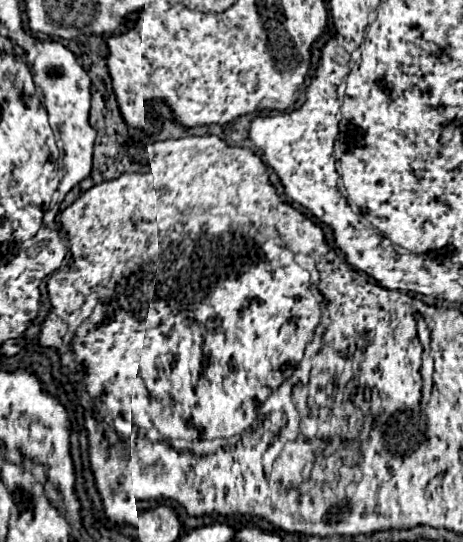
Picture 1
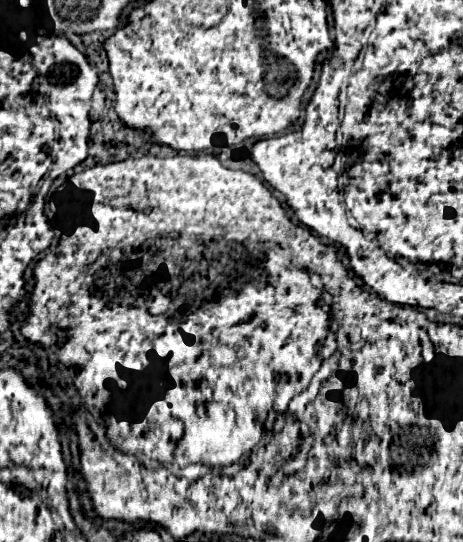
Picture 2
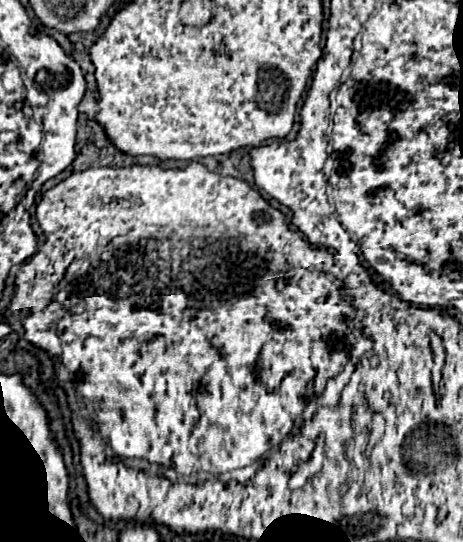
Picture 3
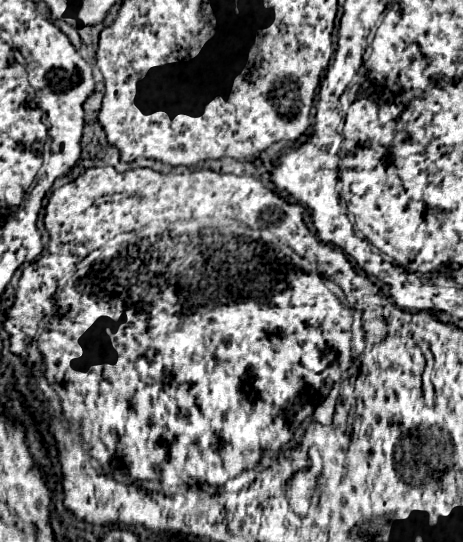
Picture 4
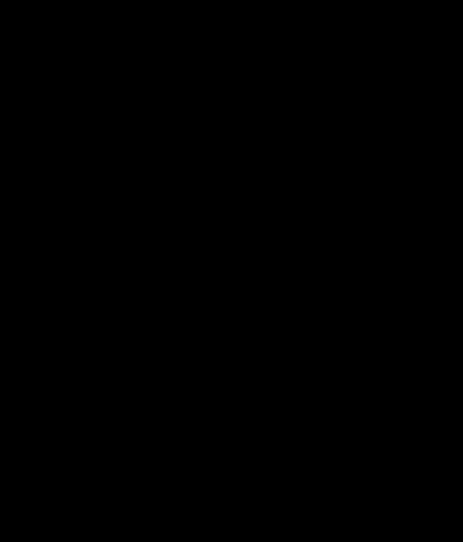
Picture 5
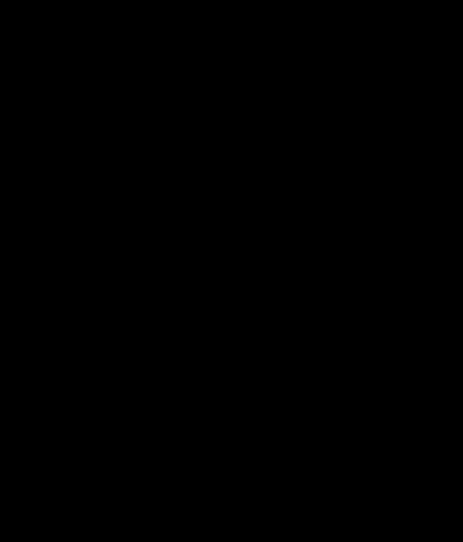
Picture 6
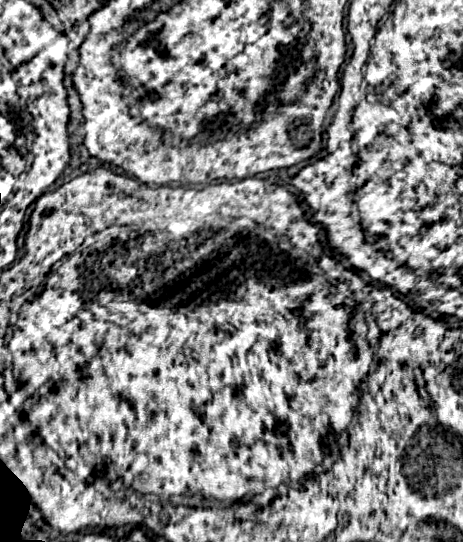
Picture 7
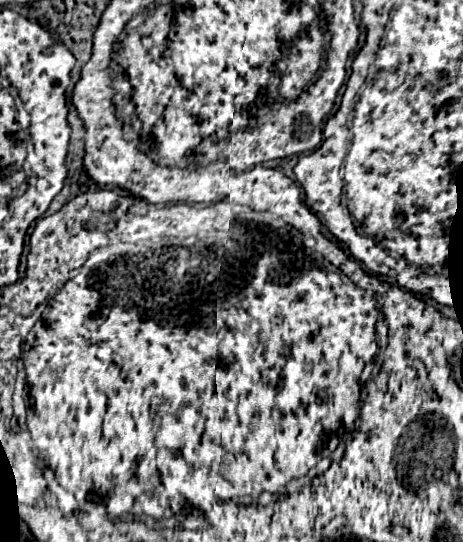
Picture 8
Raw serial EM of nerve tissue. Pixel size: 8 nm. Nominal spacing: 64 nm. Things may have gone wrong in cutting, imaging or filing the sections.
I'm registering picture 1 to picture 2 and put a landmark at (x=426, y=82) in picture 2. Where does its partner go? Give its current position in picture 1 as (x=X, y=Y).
(x=419, y=85)

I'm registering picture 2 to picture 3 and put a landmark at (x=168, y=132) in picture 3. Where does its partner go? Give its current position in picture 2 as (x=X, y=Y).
(x=178, y=129)

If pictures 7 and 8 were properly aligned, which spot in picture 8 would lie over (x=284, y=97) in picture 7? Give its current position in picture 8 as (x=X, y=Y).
(x=285, y=84)

